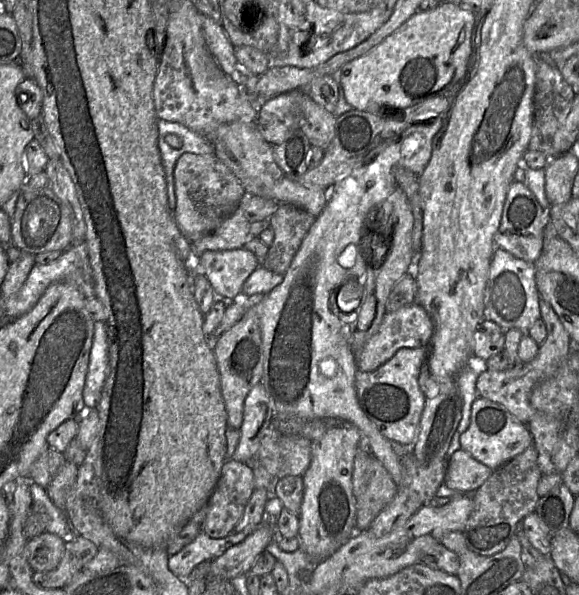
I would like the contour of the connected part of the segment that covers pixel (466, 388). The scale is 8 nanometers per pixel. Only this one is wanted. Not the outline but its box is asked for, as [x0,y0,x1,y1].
[447,367,479,460]

